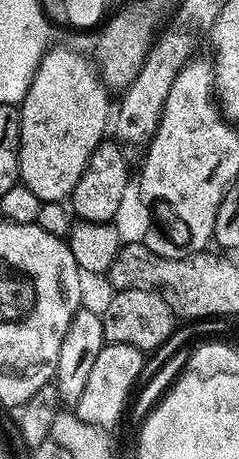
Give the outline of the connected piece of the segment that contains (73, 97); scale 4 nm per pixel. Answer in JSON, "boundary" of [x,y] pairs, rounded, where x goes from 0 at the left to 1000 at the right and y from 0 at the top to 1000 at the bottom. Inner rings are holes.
{"boundary":[[[234,100],[184,111],[176,131],[159,139],[159,148],[142,157],[142,174],[126,183],[126,192],[109,200],[96,222],[79,224],[84,244],[84,383],[79,394],[109,410],[126,410],[126,418],[142,418],[142,427],[159,427],[172,440],[264,440],[297,425],[301,412],[326,401],[326,392],[343,392],[343,375],[360,375],[360,357],[377,349],[377,340],[393,331],[393,322],[410,322],[410,314],[439,307],[448,288],[460,283],[460,251],[473,246],[473,224],[452,224],[456,190],[427,168],[423,155],[385,146],[385,135],[351,118],[331,118],[318,109],[297,109],[285,100]]]}

